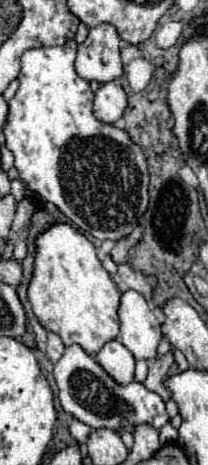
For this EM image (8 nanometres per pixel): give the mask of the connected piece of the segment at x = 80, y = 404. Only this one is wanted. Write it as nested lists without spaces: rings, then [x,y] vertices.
[[[72,344],[66,348],[64,356],[54,366],[54,378],[58,384],[58,398],[62,408],[78,418],[80,422],[88,424],[90,428],[112,428],[112,430],[134,430],[138,424],[150,424],[154,428],[162,428],[170,422],[170,416],[166,412],[164,400],[156,394],[144,388],[144,384],[132,382],[128,386],[116,384],[102,366],[88,356],[78,344]]]

